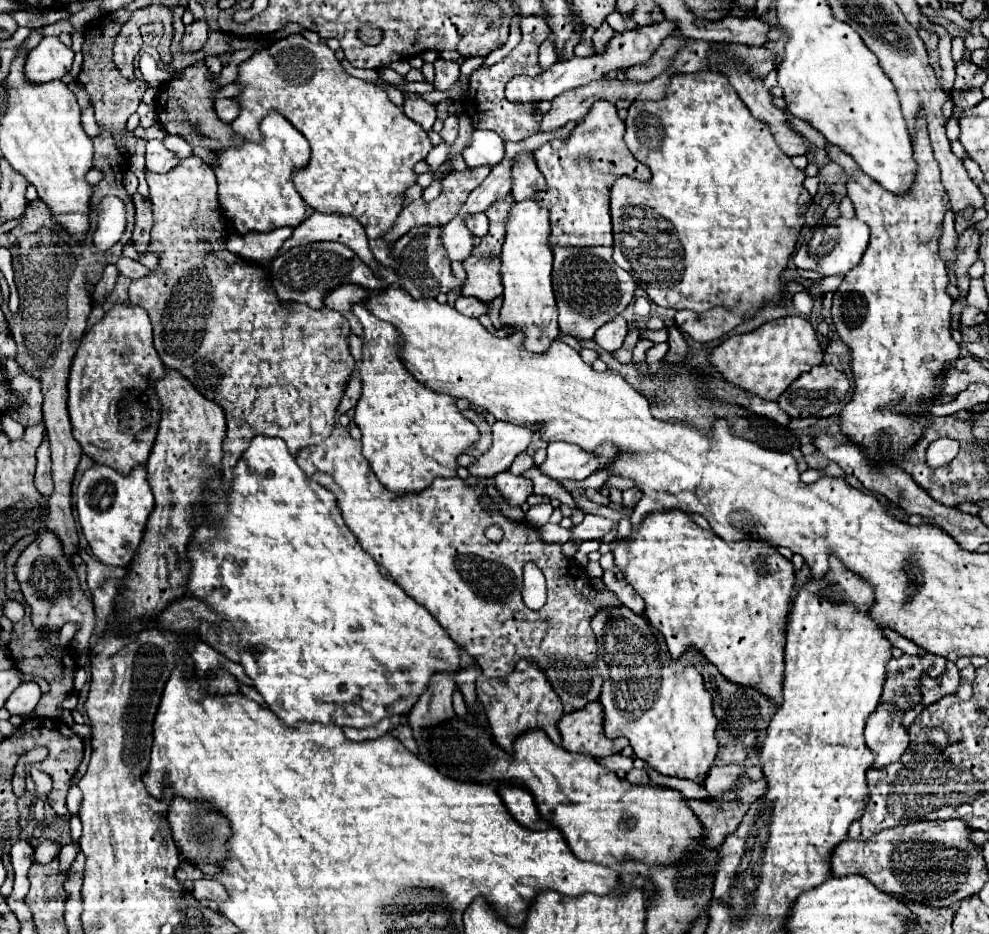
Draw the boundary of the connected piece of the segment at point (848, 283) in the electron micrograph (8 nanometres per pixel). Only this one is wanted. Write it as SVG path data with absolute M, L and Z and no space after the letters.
M918 113L914 133L910 135L914 147L914 161L916 161L916 181L904 195L896 195L886 191L880 183L870 179L866 173L856 169L848 181L848 197L856 209L856 217L866 221L870 227L870 245L856 269L848 273L834 293L832 301L832 321L840 339L852 351L852 375L854 375L854 395L852 401L840 413L842 433L848 435L858 445L872 449L872 457L886 457L880 453L880 443L876 433L884 431L892 437L892 445L896 449L904 449L904 445L914 445L914 439L920 437L926 417L908 417L908 405L930 401L940 393L940 387L934 381L934 375L942 371L954 357L960 355L958 343L950 335L950 309L952 299L946 293L948 285L948 269L944 259L940 257L938 241L942 237L942 219L948 207L948 193L940 183L940 169L936 165L924 113Z

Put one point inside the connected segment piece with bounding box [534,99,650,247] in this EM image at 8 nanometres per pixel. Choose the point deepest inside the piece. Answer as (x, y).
(579, 170)

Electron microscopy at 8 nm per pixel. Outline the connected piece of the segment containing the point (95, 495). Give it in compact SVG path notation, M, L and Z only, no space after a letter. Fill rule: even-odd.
M92 465L84 471L76 491L76 511L78 521L82 525L82 533L96 555L98 561L104 565L128 567L136 557L148 515L154 509L152 489L148 485L148 471L146 465L134 465L132 473L124 475L106 465Z

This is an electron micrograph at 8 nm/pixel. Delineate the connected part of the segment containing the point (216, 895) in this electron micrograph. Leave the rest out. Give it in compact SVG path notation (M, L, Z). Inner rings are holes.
M202 877L202 879L196 879L196 881L194 881L192 897L194 897L194 899L198 899L198 901L200 901L200 899L214 899L214 901L222 901L222 899L226 899L226 889L224 889L218 881Z

